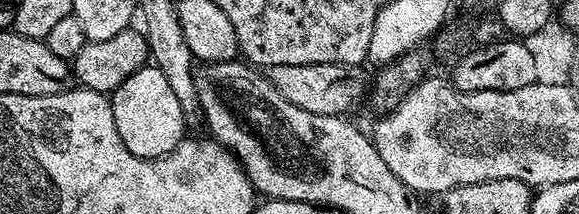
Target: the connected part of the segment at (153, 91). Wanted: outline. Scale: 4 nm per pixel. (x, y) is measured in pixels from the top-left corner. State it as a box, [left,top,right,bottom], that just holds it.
[109,65,185,159]

